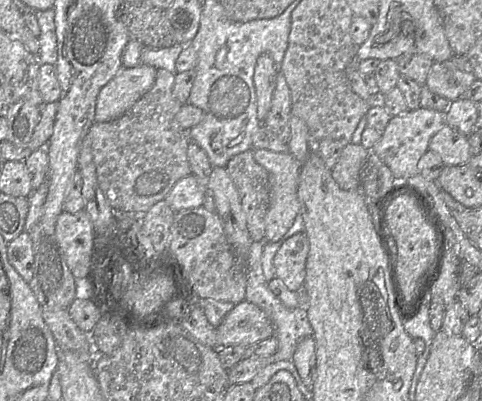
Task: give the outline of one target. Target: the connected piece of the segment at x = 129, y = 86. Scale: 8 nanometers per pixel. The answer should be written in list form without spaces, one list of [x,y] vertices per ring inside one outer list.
[[[148,64],[122,68],[98,93],[96,122],[108,122],[126,113],[154,84],[157,69]]]

